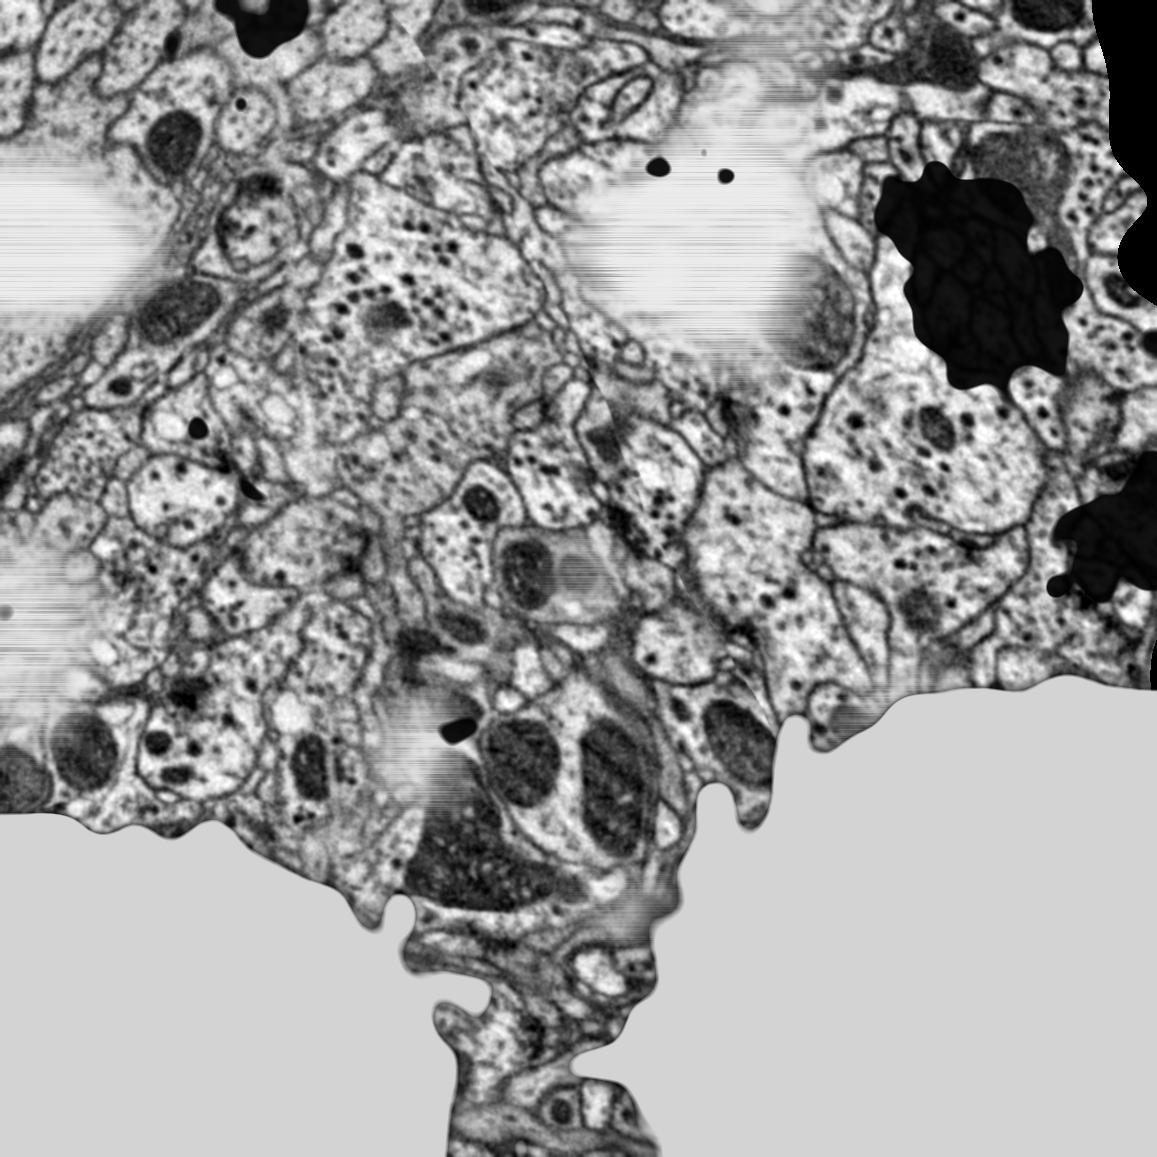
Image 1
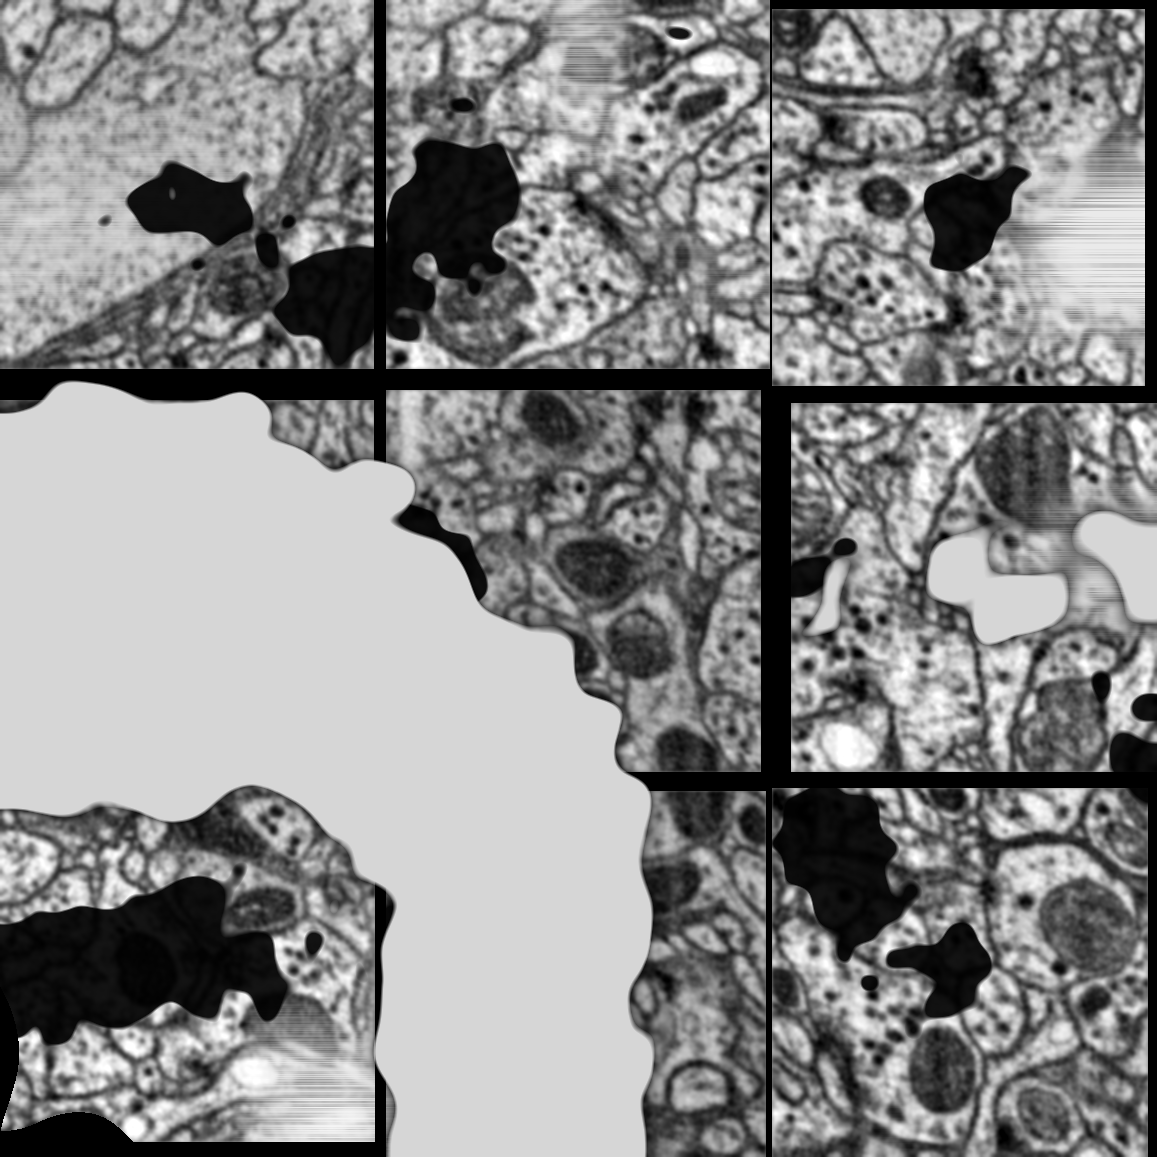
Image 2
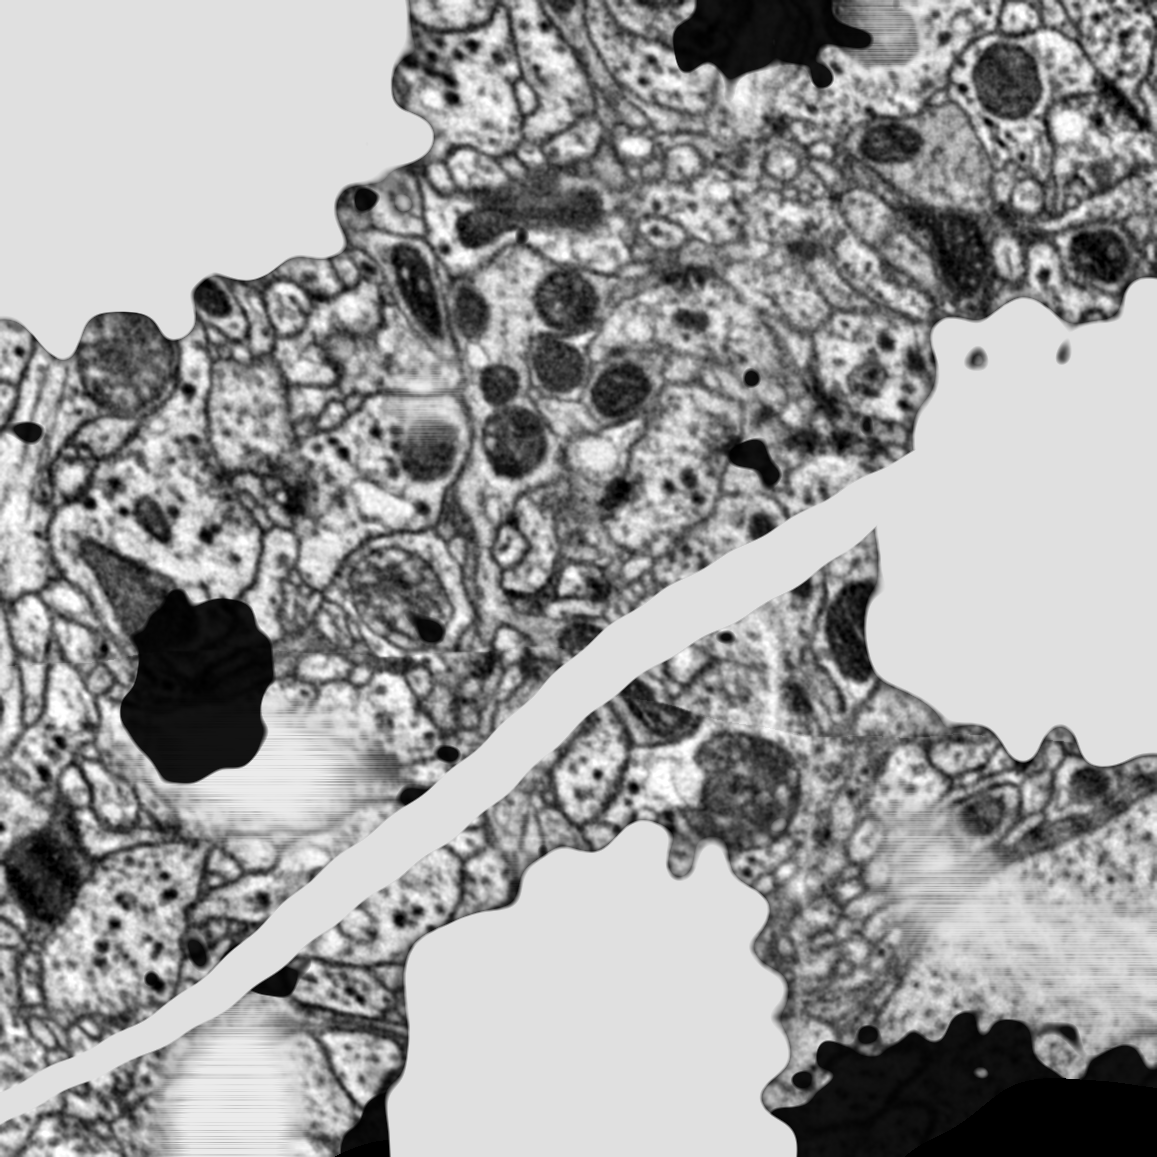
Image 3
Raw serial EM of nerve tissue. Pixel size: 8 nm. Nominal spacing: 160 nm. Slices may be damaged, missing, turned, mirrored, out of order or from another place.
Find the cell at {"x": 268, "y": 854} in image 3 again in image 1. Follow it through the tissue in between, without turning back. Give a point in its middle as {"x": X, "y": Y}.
{"x": 835, "y": 180}

